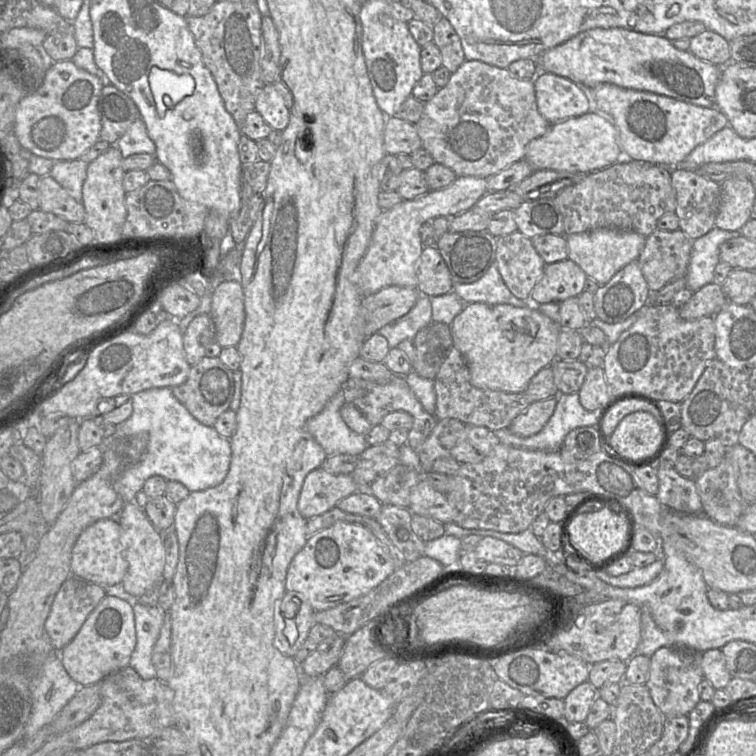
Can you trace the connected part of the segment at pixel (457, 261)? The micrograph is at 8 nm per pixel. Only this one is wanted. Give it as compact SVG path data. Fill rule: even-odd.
M487 230L447 231L435 243L453 284L480 279L495 261L496 238Z

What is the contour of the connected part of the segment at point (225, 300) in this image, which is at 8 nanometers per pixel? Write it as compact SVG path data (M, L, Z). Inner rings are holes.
M224 280L211 293L211 311L216 335L215 341L222 347L236 347L244 327L244 292L240 282Z

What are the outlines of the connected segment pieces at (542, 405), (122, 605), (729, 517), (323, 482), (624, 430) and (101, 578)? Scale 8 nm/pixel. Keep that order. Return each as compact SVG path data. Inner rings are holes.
M557 397L533 402L518 415L508 427L514 435L526 438L537 434L552 416L557 403Z
M106 595L88 615L77 635L61 651L59 659L68 675L78 684L89 686L99 683L110 674L129 666L131 654L136 646L136 631L133 614L133 600L124 601Z
M724 460L695 480L703 513L716 523L735 526L748 504L741 496L734 468Z
M319 468L306 476L297 508L308 520L327 513L357 491L359 487L351 475L332 475Z
M637 411L625 416L609 437L613 451L632 463L649 459L660 439L659 423L647 411Z
M117 517L97 521L87 527L73 546L70 562L71 576L83 581L99 584L104 588L119 586L127 573L127 568Z

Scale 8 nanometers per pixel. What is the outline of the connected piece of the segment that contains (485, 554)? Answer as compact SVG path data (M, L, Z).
M482 537L474 551L478 558L486 563L503 565L509 569L514 568L523 553L514 546L494 537Z

